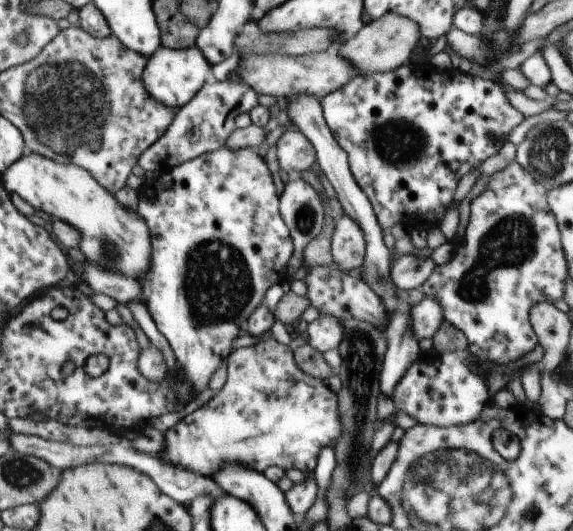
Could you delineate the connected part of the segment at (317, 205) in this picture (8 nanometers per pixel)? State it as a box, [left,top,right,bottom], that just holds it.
[279,176,325,283]

